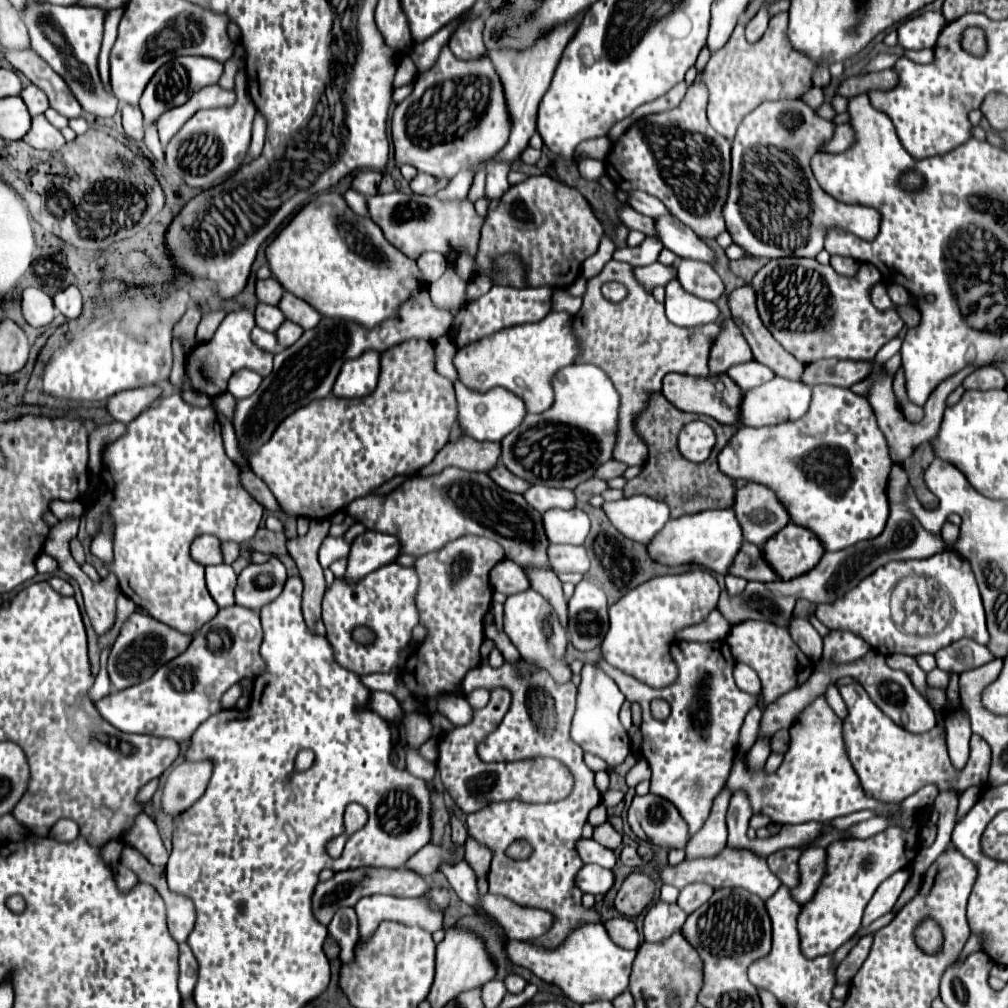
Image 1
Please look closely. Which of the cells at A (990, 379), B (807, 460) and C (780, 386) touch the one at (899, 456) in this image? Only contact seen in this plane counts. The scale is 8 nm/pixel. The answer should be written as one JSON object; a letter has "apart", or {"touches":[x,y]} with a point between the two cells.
{"A":{"touches":[967,375]},"B":{"touches":[881,430]},"C":"apart"}

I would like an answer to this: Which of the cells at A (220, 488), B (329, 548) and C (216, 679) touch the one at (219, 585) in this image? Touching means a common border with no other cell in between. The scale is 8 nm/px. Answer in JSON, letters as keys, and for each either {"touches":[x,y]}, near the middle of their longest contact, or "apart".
{"A":{"touches":[208,590]},"B":"apart","C":{"touches":[226,606]}}

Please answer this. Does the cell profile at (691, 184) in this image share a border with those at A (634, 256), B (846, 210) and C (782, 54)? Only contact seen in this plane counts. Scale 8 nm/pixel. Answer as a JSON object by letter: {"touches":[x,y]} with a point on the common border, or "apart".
{"A":"apart","B":{"touches":[727,187]},"C":{"touches":[706,113]}}

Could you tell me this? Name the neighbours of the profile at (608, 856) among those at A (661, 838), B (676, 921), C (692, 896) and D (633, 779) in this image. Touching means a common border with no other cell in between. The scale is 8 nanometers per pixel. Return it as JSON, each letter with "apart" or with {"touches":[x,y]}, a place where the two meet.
{"A":"apart","B":"apart","C":"apart","D":"apart"}

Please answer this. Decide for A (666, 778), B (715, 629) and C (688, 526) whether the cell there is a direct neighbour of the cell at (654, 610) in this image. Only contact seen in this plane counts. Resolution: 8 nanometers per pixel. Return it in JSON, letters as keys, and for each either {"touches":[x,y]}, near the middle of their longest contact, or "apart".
{"A":{"touches":[640,680]},"B":{"touches":[696,622]},"C":{"touches":[704,569]}}

